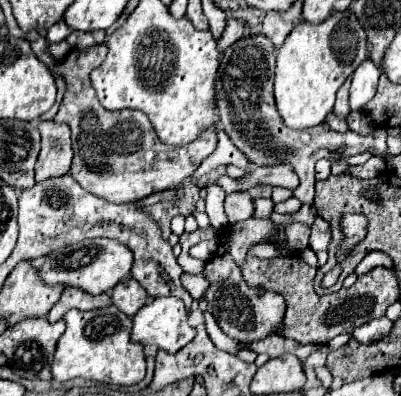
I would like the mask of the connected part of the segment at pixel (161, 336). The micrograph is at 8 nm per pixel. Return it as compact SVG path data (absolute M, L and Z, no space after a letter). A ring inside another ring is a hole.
M152 298L132 318L132 340L140 344L156 344L166 352L178 352L194 336L196 330L188 324L188 312L180 298Z

